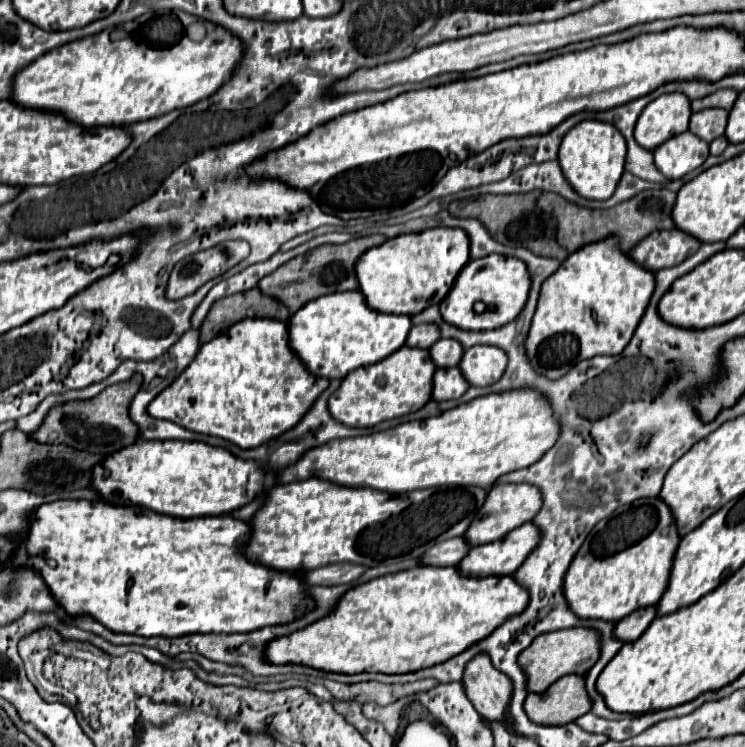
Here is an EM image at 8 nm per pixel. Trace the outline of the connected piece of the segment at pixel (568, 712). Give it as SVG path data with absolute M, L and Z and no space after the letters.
M564 675L544 693L528 693L524 703L534 723L566 725L590 713L592 701L586 693L584 675Z

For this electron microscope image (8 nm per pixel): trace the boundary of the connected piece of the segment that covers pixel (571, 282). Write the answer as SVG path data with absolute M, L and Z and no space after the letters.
M618 237L588 243L580 251L568 255L560 269L544 281L532 327L528 331L528 357L540 375L560 379L576 361L596 355L620 355L620 351L624 351L624 347L630 343L654 293L656 275L654 271L634 263L632 257L628 259L628 253L624 253L618 245Z

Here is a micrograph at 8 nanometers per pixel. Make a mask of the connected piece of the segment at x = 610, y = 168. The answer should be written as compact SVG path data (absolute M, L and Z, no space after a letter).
M586 119L572 127L560 145L558 151L558 161L564 171L564 177L568 183L584 197L604 201L610 199L612 193L616 191L616 185L624 173L624 161L626 161L626 141L616 131L614 125Z

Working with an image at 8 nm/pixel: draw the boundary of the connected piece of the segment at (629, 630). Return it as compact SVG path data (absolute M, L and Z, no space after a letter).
M656 605L638 609L636 613L628 615L620 623L616 623L616 637L626 639L626 641L638 639L644 633L644 629L648 629L648 625L652 623L652 619L656 619L656 615L658 615L658 607Z

